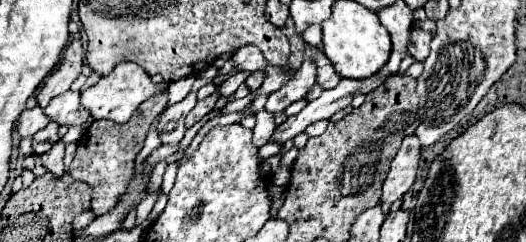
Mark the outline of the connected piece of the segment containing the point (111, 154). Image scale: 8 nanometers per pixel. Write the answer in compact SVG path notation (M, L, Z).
M153 77L153 81L157 85L163 85L163 89L155 91L153 97L149 97L149 101L145 101L145 105L141 105L141 109L137 109L137 113L133 113L133 117L127 123L93 121L93 125L87 129L87 133L81 137L77 145L77 155L73 163L67 167L69 175L75 181L83 181L91 187L91 211L95 215L103 215L109 209L113 209L113 205L117 205L121 193L125 193L125 185L129 177L133 175L135 159L143 149L151 123L167 107L167 101L169 101L167 83L161 77Z

